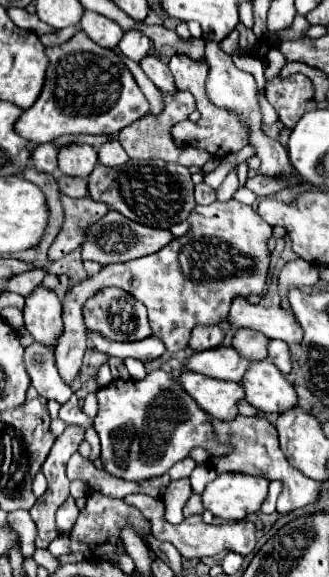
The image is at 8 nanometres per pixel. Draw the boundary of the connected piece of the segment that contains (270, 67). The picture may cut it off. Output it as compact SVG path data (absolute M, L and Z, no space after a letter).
M271 49L267 53L267 61L265 63L267 63L265 65L265 79L271 81L273 75L277 75L281 71L281 67L285 65L285 57L283 57L283 53L279 49Z

